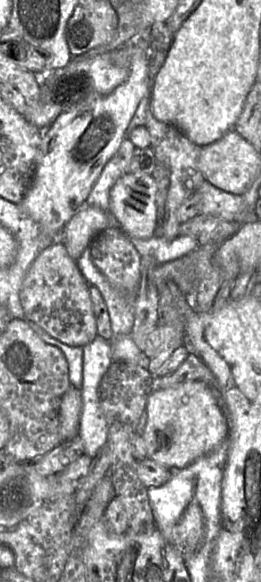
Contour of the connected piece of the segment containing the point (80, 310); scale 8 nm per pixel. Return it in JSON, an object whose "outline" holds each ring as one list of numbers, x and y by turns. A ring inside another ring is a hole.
{"outline":[[63,241,56,242,36,257,25,274,20,290,24,315,62,343,84,347,98,336,89,288,90,284,81,273,77,262,69,257]]}

